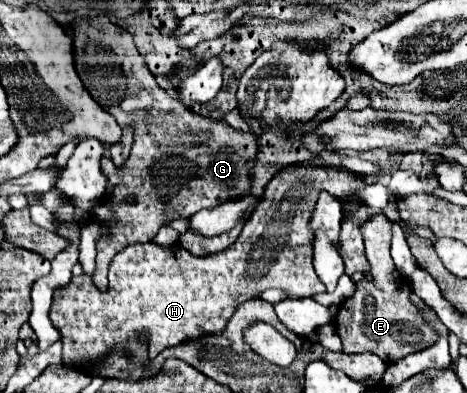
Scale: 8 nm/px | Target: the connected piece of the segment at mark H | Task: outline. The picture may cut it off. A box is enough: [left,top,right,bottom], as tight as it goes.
[49,164,375,376]

